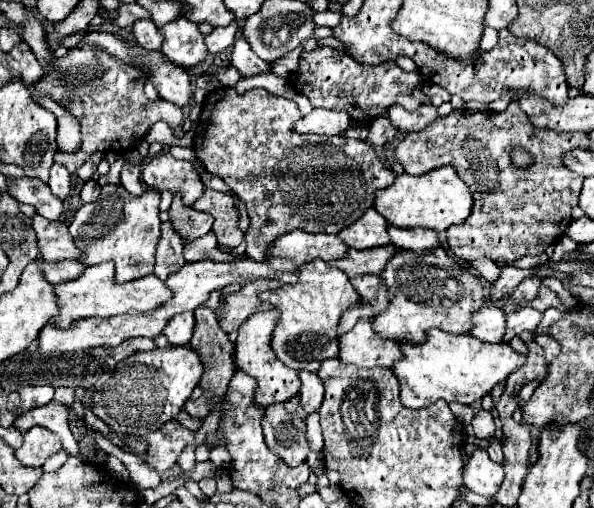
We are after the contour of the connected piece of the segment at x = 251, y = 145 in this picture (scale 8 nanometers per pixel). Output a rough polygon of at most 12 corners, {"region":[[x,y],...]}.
{"region":[[224,86],[192,148],[246,202],[246,254],[344,230],[396,174],[292,132],[294,100]]}

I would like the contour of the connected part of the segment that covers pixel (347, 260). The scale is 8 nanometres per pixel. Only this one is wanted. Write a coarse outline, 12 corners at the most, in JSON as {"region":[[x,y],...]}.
{"region":[[348,248],[330,264],[348,278],[380,274],[392,252],[370,248],[364,252]]}

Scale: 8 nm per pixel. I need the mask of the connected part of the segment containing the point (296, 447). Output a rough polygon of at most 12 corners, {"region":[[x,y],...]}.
{"region":[[294,396],[264,412],[268,448],[288,466],[308,456],[306,412]]}

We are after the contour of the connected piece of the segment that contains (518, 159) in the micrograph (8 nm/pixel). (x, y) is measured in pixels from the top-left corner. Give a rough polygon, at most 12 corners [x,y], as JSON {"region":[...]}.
{"region":[[512,146],[510,158],[518,168],[532,164],[532,156],[520,146]]}

